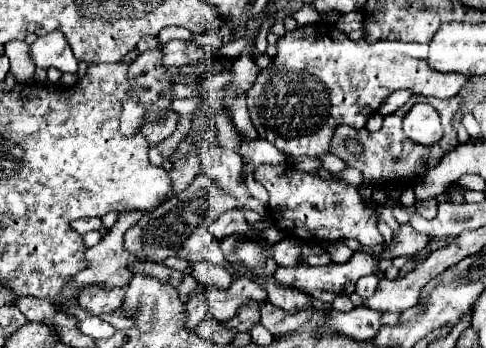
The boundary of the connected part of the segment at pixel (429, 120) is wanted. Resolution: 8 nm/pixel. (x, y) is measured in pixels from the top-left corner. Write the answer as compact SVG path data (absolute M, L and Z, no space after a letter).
M415 104L403 120L403 130L417 144L433 144L443 136L439 114L431 104Z

